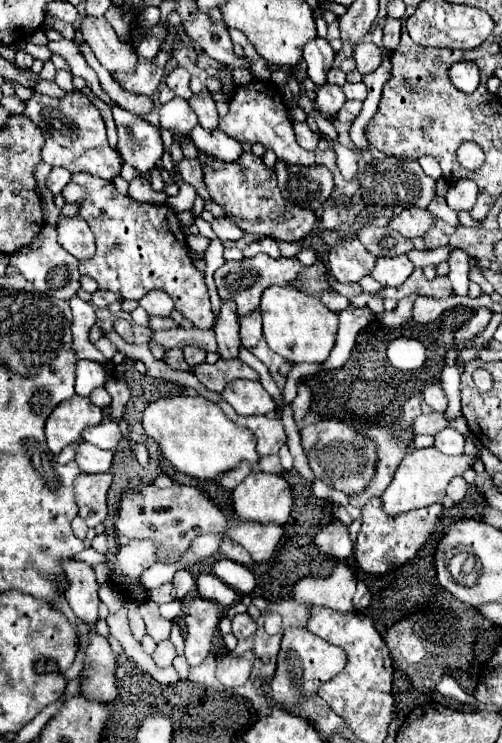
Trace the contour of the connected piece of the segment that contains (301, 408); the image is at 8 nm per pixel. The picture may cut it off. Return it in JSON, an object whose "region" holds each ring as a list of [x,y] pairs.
{"region":[[[300,380],[300,382],[298,382],[298,394],[296,394],[294,402],[292,402],[292,412],[294,412],[294,418],[296,418],[296,420],[302,420],[304,414],[308,412],[308,408],[310,408],[310,398],[312,398],[310,388],[306,386],[304,380]]]}

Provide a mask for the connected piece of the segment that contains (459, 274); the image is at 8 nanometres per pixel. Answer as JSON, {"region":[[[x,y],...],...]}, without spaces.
{"region":[[[454,250],[450,256],[450,282],[456,294],[468,294],[468,254],[464,250]]]}

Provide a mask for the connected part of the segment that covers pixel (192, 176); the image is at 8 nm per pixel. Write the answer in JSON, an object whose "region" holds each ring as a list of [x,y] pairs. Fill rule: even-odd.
{"region":[[[184,156],[184,158],[178,162],[178,170],[180,170],[182,178],[196,188],[196,192],[204,198],[204,202],[208,202],[210,196],[208,196],[208,190],[204,188],[204,182],[202,182],[200,162],[198,162],[196,158],[186,158],[186,156]]]}

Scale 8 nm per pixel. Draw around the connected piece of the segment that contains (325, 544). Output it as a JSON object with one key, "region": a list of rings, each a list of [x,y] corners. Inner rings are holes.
{"region":[[[334,522],[328,524],[324,530],[320,530],[314,536],[314,544],[330,556],[336,556],[340,560],[346,560],[352,554],[352,540],[350,540],[350,532],[348,526],[344,526],[342,522]]]}

